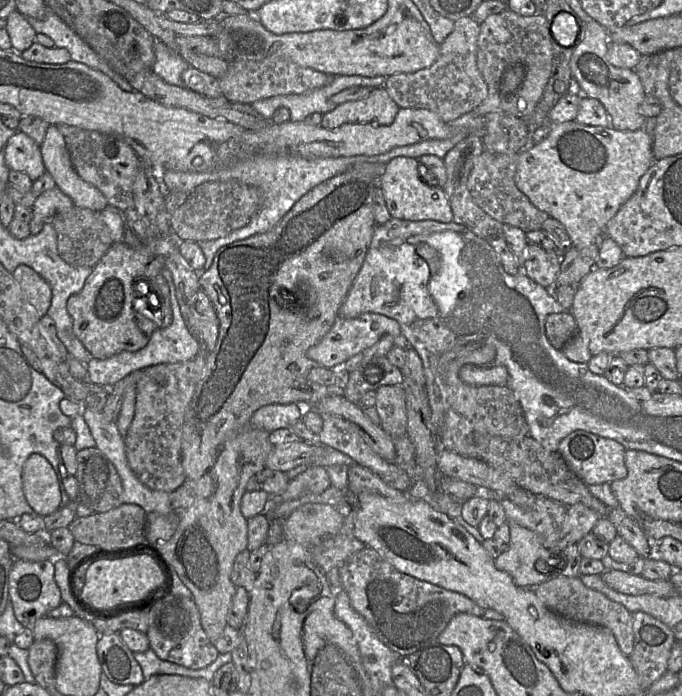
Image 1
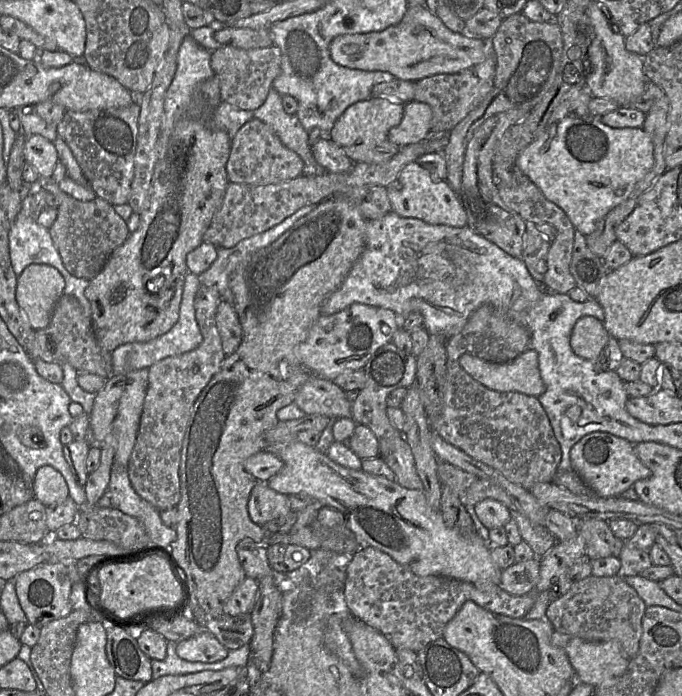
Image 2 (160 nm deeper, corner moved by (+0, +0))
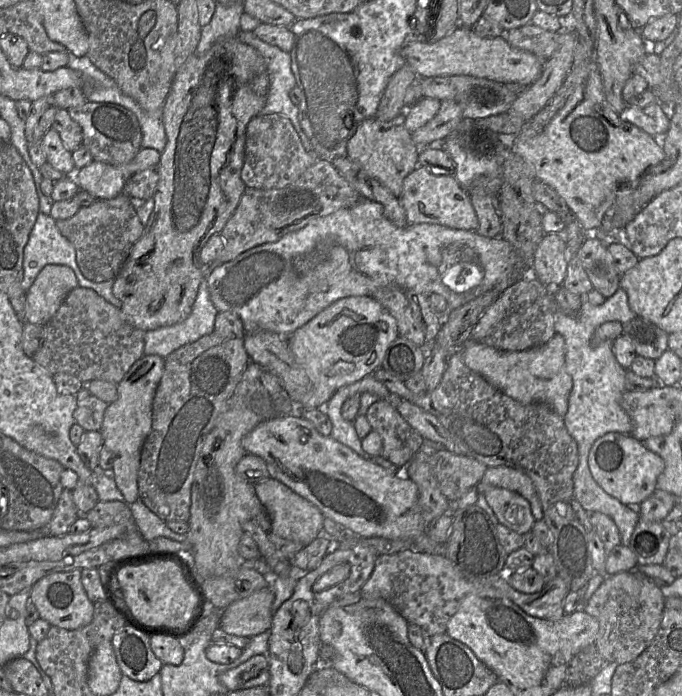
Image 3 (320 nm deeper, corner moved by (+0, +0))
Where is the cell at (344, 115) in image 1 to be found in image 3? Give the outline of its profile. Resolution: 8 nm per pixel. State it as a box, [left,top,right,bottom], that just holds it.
[347,112,421,197]

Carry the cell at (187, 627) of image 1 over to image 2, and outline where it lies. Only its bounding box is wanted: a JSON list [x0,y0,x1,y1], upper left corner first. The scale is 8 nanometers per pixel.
[176,631,229,663]

